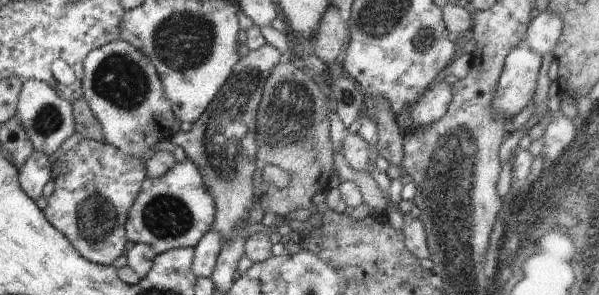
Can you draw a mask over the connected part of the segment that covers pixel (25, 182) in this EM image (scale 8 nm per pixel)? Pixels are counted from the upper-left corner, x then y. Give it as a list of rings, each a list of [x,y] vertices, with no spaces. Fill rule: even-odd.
[[[34,150],[19,168],[18,182],[22,190],[35,202],[42,196],[42,189],[51,178],[52,167],[49,156]]]

